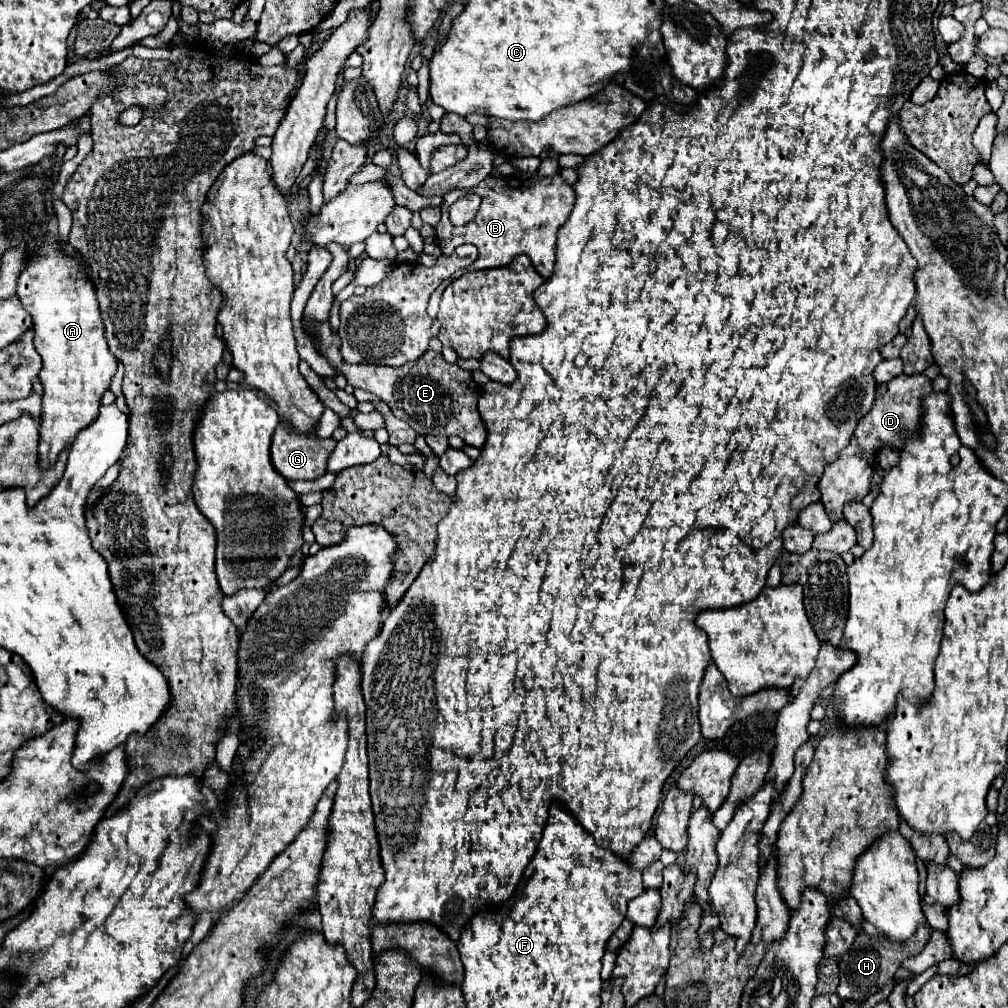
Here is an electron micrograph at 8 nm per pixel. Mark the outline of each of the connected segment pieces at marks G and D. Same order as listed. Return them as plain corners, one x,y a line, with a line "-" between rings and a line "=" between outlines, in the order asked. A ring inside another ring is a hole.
278,426
270,446
272,466
286,480
314,480
326,472
326,460
334,446
334,438
296,438
=
898,374
896,378
878,384
876,388
876,402
872,410
858,422
856,432
850,444
838,454
838,458
824,468
824,474
818,482
820,502
826,506
826,512
832,522
842,518
842,508
846,502
862,500
870,492
870,476
872,476
872,462
874,450
880,448
902,448
908,436
914,436
922,418
922,398
932,392
932,382
924,374

